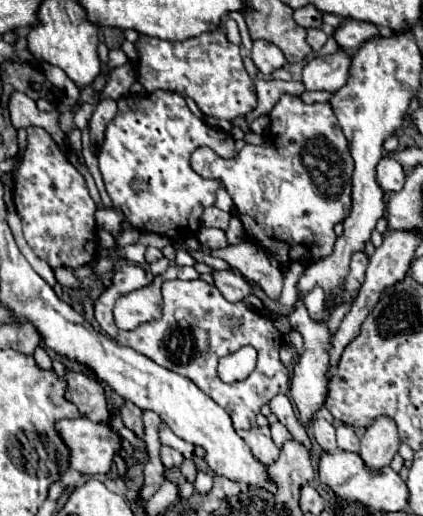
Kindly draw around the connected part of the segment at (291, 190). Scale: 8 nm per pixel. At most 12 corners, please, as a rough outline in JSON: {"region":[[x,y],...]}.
{"region":[[283,96],[261,146],[205,146],[279,268],[333,254],[353,162],[331,106]]}

